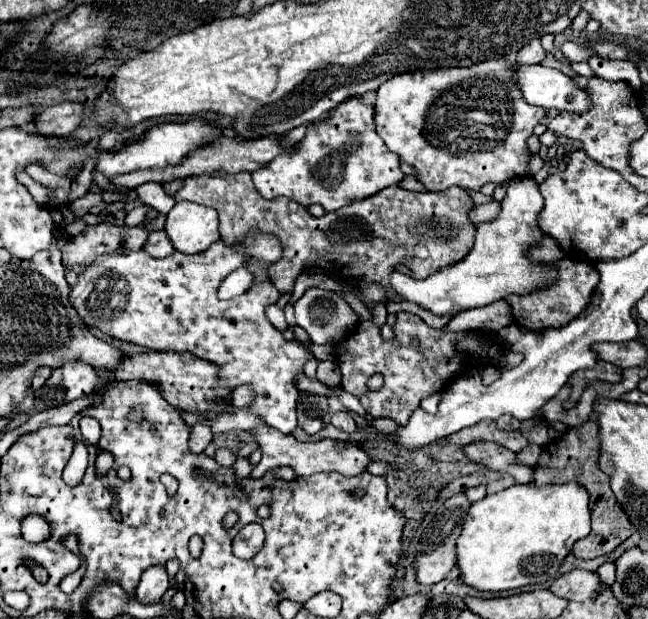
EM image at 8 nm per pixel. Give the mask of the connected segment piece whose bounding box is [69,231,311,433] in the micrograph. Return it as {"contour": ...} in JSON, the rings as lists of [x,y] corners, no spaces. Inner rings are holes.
{"contour":[[[257,231],[255,241],[253,239],[241,239],[237,245],[227,245],[225,241],[213,243],[207,251],[201,251],[197,255],[185,255],[181,251],[175,251],[173,255],[165,259],[151,257],[149,253],[131,251],[131,253],[109,253],[101,255],[99,261],[95,261],[95,279],[85,273],[79,275],[77,283],[71,287],[69,301],[73,303],[79,317],[89,327],[97,327],[103,333],[109,333],[111,337],[133,341],[137,345],[145,345],[151,351],[189,351],[201,359],[207,359],[221,367],[219,377],[223,387],[235,389],[241,383],[253,383],[253,389],[257,393],[255,401],[251,403],[251,409],[265,417],[265,421],[283,431],[291,433],[297,427],[297,377],[303,375],[305,363],[311,359],[311,353],[307,347],[299,341],[287,341],[279,329],[275,329],[269,319],[265,317],[265,307],[271,303],[277,303],[281,293],[275,289],[275,285],[269,281],[267,269],[277,263],[283,257],[283,245],[275,235]],[[245,267],[255,269],[255,283],[251,285],[245,295],[239,295],[229,301],[221,301],[217,297],[217,287],[231,271]]]}

